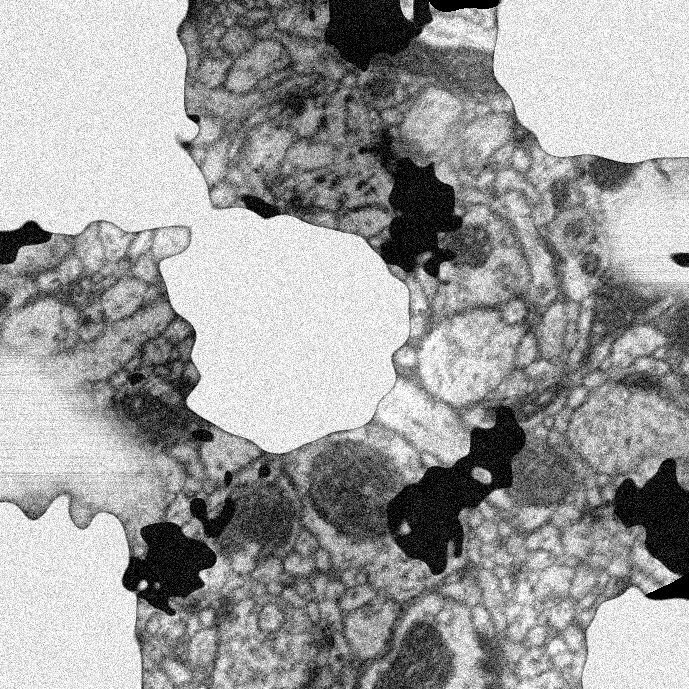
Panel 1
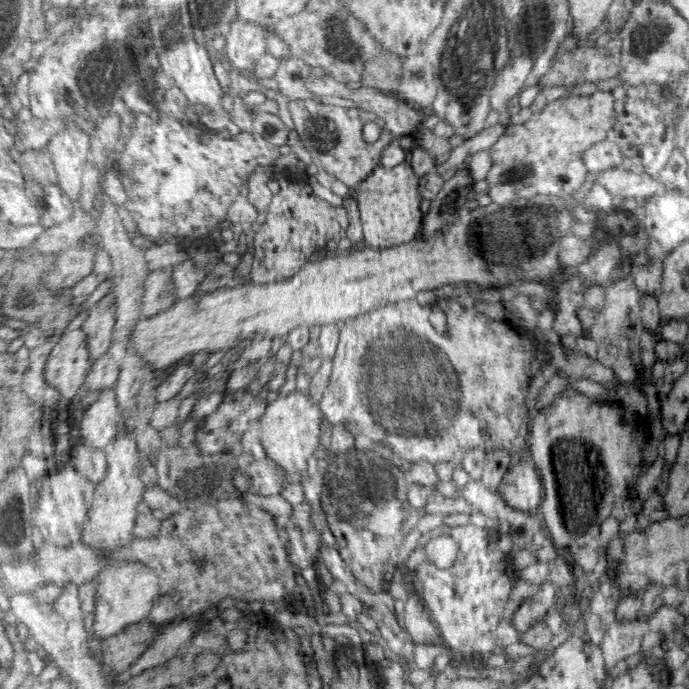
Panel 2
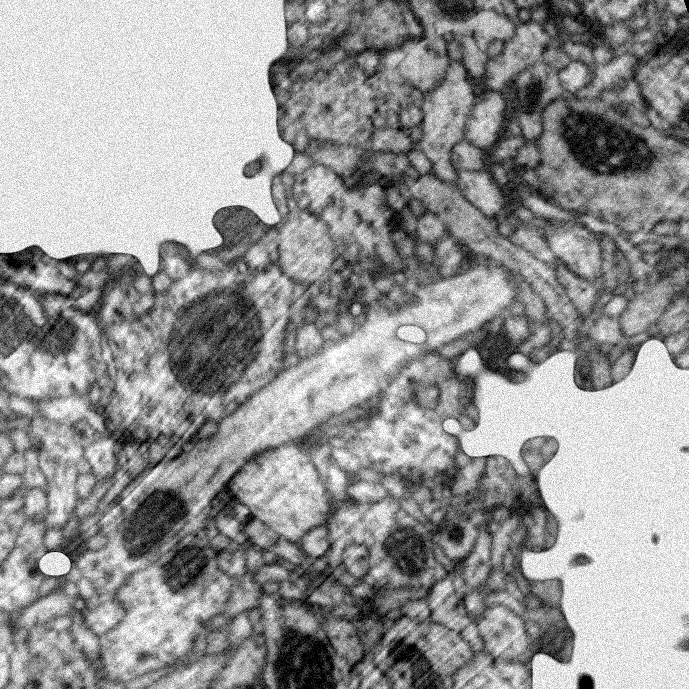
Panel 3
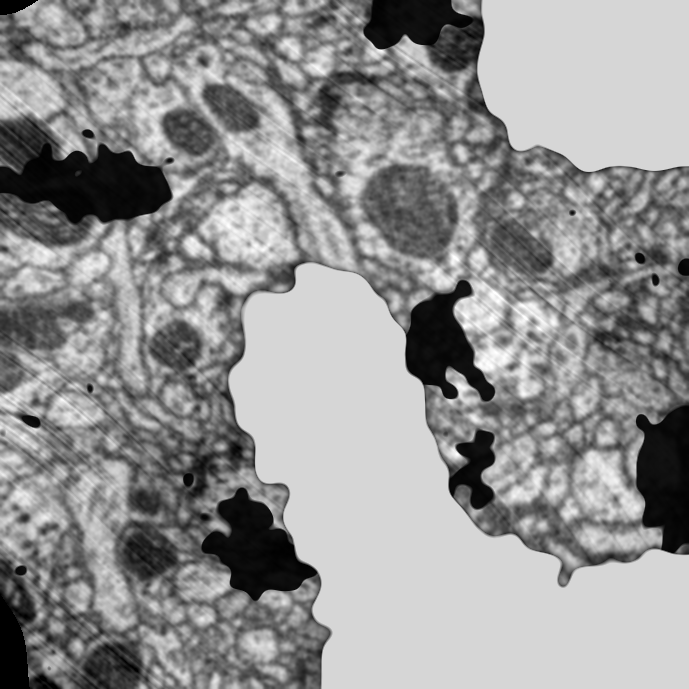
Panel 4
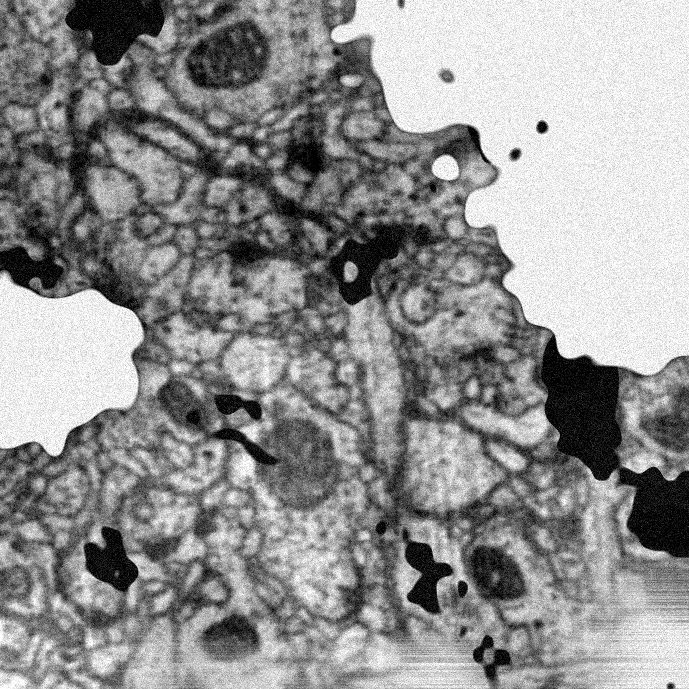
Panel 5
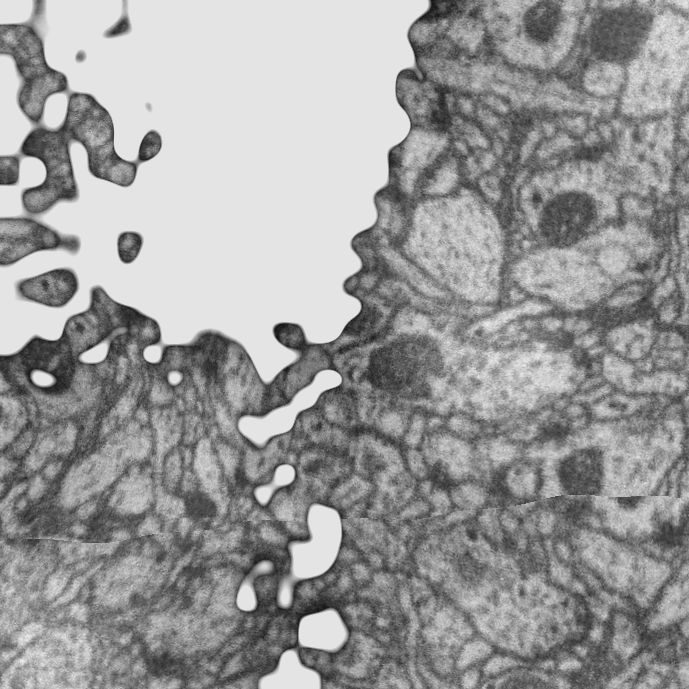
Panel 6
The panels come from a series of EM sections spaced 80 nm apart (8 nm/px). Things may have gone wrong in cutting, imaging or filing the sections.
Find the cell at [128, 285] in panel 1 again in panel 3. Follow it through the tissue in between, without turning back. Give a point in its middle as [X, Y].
[479, 189]

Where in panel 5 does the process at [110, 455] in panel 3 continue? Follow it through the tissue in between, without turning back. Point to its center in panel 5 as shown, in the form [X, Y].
[352, 640]

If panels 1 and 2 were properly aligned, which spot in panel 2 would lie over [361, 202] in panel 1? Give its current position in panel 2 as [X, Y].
[242, 173]

